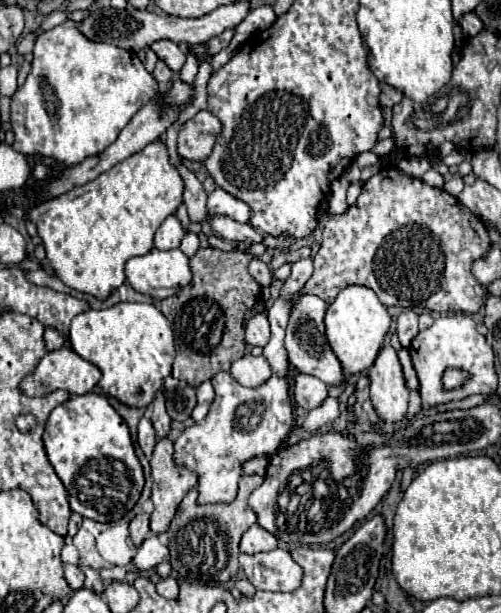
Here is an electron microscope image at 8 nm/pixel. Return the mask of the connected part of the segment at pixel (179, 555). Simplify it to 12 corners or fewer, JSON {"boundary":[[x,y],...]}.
{"boundary":[[242,475],[230,503],[190,489],[168,527],[180,579],[226,583],[256,523],[260,475]]}

